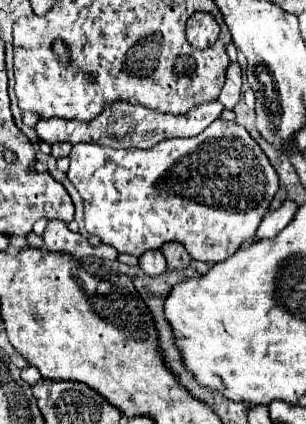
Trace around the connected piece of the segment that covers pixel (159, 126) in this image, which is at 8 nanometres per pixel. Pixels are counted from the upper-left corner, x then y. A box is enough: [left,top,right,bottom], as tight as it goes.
[34,102,224,148]

